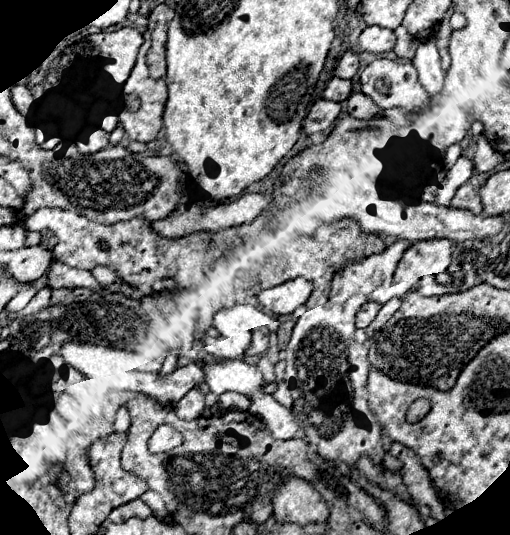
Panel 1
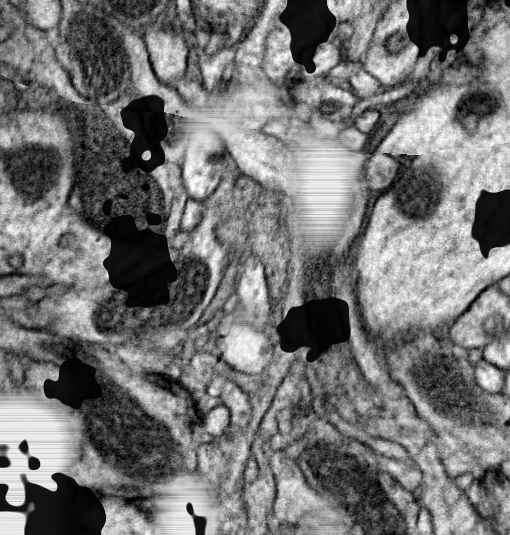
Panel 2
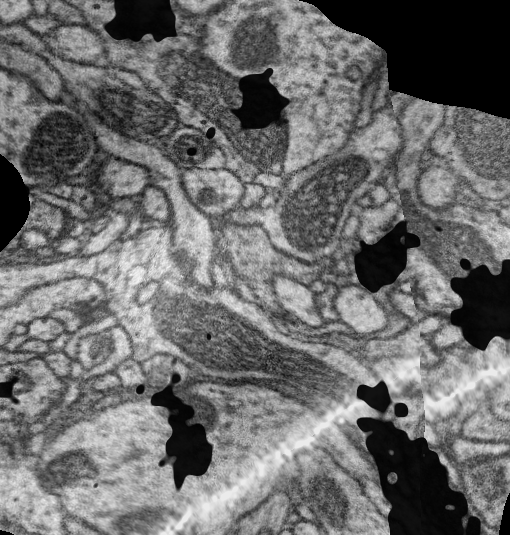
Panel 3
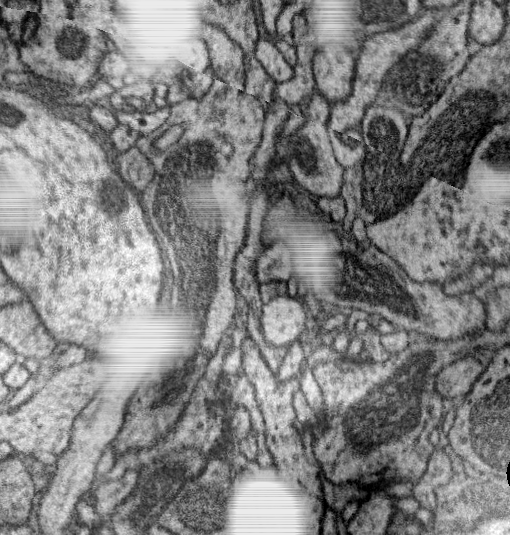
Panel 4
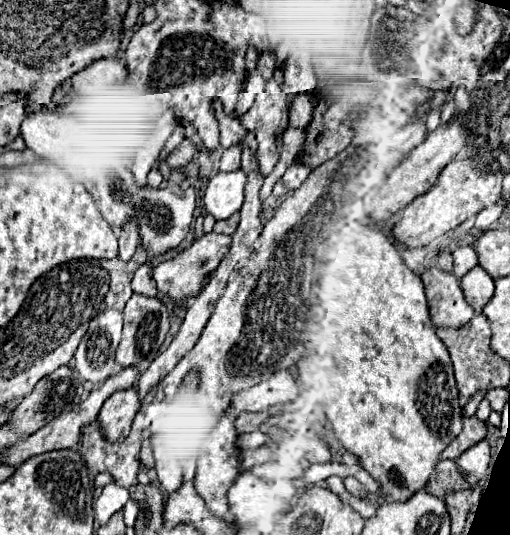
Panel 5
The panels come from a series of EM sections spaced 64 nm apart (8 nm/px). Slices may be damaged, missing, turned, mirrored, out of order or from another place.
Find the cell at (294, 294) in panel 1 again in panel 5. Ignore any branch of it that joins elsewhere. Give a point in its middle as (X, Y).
(182, 276)

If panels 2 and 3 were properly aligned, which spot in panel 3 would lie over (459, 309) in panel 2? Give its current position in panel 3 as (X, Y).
(259, 497)

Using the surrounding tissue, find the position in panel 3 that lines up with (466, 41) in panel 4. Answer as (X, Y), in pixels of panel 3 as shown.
(96, 66)

